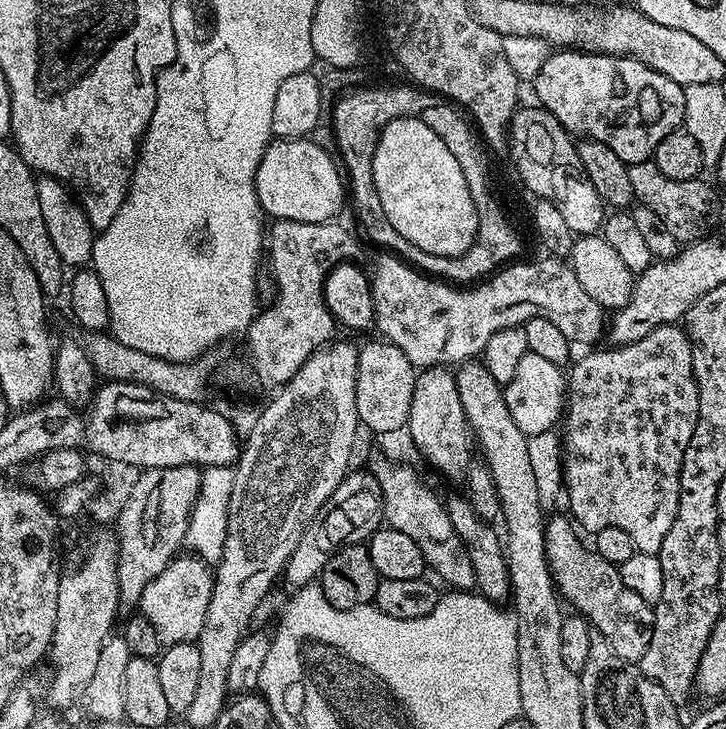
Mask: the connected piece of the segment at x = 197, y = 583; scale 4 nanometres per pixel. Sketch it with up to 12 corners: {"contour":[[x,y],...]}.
{"contour":[[173,560],[140,595],[164,646],[199,637],[214,576]]}

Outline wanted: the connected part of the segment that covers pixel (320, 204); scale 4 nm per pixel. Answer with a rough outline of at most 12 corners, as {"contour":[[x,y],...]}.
{"contour":[[276,138],[256,171],[261,213],[327,224],[346,184],[311,138]]}

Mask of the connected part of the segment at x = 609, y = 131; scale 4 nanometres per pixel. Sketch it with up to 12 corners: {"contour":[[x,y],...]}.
{"contour":[[556,50],[534,86],[569,134],[649,159],[681,84],[631,56]]}

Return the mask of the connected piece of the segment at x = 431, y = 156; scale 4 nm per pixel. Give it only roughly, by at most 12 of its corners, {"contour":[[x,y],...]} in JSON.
{"contour":[[419,115],[381,130],[373,180],[386,218],[435,256],[480,223],[446,142]]}

